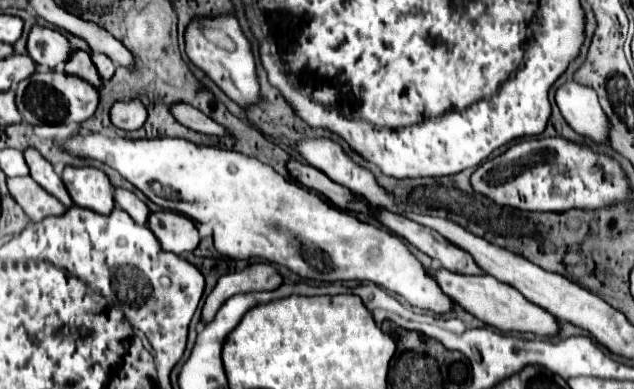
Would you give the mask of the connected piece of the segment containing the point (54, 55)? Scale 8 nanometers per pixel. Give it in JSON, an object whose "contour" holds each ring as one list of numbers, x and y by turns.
{"contour":[[35,24,27,38,27,52,37,64,45,64,49,68,57,68,67,62,71,54,71,44,57,30]]}

